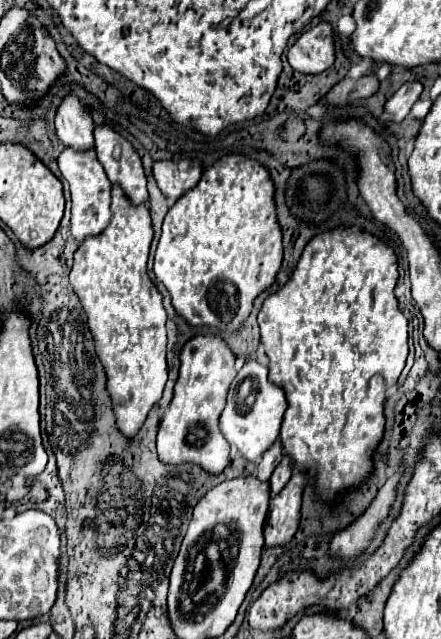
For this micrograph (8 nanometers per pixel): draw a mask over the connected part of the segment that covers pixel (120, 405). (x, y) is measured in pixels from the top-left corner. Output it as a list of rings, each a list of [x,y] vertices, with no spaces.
[[[119,186],[111,190],[111,226],[101,238],[87,238],[75,252],[69,282],[87,314],[95,340],[95,354],[107,376],[117,430],[133,440],[147,420],[149,410],[161,400],[167,382],[167,334],[161,294],[147,276],[147,256],[153,240],[147,204],[131,206]]]

